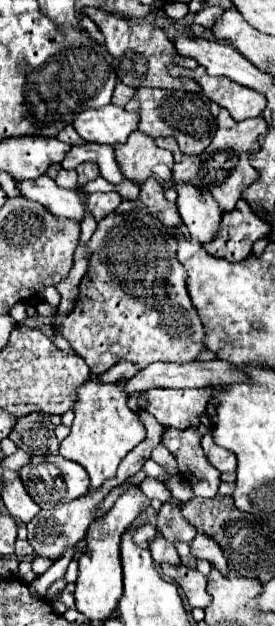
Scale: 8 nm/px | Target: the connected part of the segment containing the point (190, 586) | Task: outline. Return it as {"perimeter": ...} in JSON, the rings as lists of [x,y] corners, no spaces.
{"perimeter":[[[161,565],[163,573],[177,581],[177,585],[185,591],[187,601],[191,607],[205,609],[211,603],[211,597],[207,593],[207,579],[199,571],[189,571],[183,565]]]}

